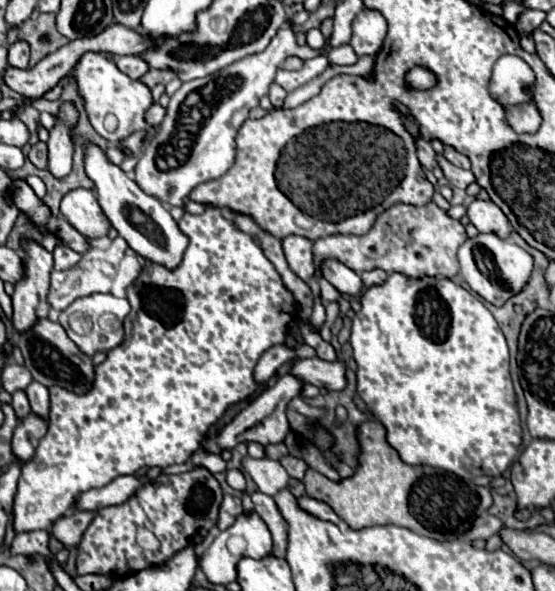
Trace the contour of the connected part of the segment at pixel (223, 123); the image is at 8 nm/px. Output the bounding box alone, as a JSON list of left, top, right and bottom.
[134,20,320,208]

